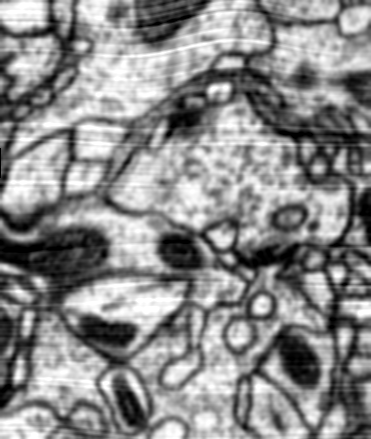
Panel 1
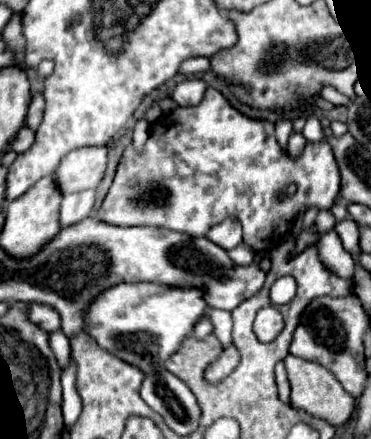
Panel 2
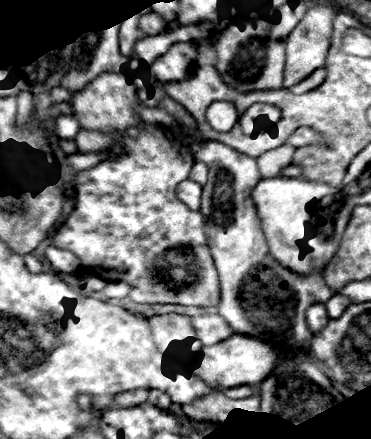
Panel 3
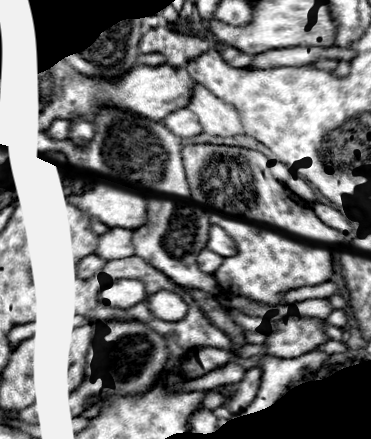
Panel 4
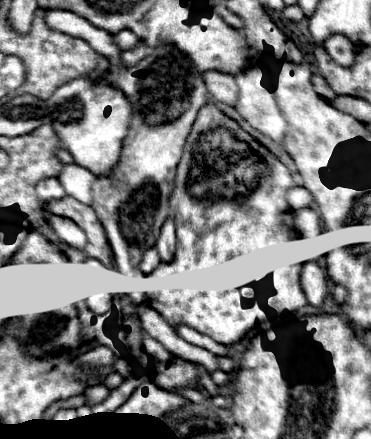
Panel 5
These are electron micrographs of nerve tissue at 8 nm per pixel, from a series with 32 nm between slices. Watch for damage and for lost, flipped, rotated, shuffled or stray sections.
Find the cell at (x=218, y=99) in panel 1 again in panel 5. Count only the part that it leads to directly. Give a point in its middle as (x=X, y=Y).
(x=315, y=289)

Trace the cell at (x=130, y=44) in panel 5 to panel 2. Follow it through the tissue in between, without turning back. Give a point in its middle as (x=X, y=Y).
(x=60, y=343)

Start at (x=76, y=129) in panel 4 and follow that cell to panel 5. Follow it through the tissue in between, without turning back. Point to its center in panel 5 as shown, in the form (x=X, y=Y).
(x=129, y=59)

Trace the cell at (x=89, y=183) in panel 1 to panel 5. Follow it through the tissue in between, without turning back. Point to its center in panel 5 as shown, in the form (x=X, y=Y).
(x=220, y=85)

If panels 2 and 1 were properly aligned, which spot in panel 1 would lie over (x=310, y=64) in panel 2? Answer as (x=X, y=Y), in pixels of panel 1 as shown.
(x=345, y=94)

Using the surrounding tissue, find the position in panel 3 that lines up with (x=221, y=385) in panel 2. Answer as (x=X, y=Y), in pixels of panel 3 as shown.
(x=338, y=133)

